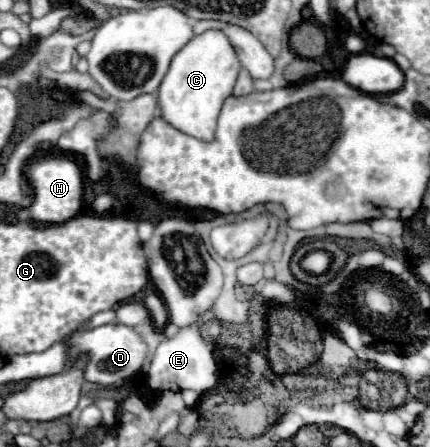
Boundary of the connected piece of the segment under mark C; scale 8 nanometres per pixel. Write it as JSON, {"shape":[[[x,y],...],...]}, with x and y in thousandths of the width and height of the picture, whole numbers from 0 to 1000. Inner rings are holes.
{"shape":[[[481,67],[463,81],[449,81],[435,103],[402,125],[398,148],[370,192],[365,228],[374,242],[374,264],[426,300],[491,318],[500,309],[514,237],[523,219],[537,215],[551,166],[551,121],[514,67]]]}

